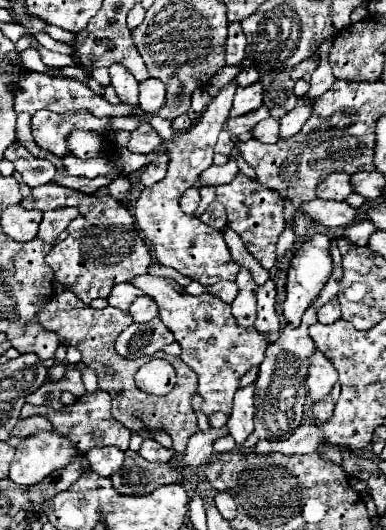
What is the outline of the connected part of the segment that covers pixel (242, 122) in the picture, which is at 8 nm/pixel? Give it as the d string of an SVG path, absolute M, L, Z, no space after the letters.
M261 106L261 108L253 110L253 112L245 114L245 116L229 118L229 120L227 120L227 128L229 128L229 132L231 132L233 136L239 136L241 132L251 132L251 130L253 130L261 120L265 120L265 118L269 118L269 110L267 110L265 106Z

